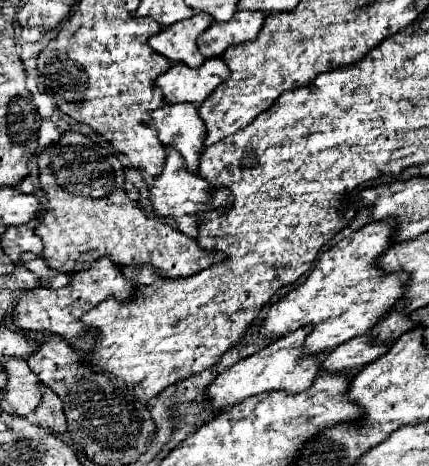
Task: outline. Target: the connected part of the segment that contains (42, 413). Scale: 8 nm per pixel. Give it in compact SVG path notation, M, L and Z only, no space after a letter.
M41 384L41 394L43 394L43 398L41 398L41 402L37 406L37 412L35 412L37 418L45 426L53 428L55 432L65 432L67 424L65 424L65 414L63 414L63 408L61 408L59 396L45 384Z

